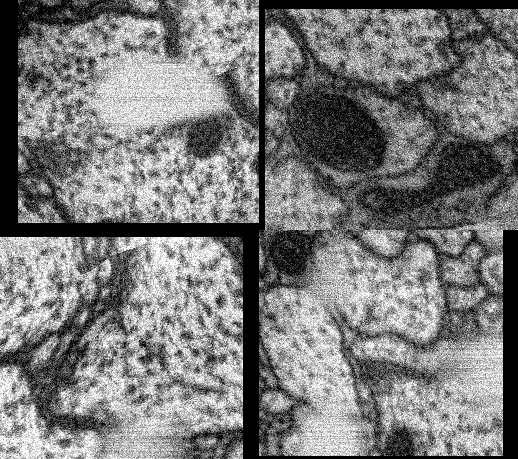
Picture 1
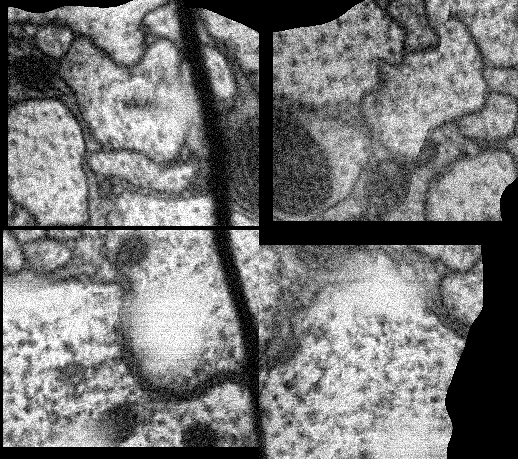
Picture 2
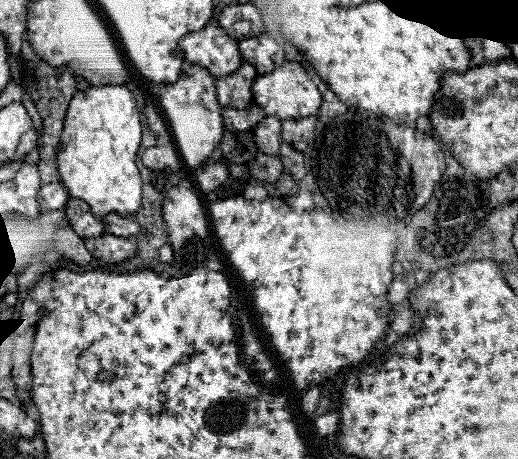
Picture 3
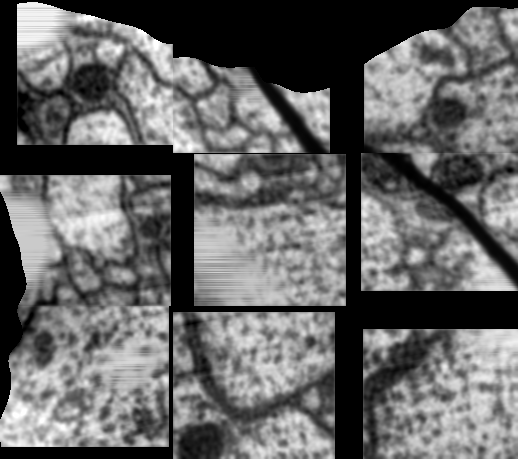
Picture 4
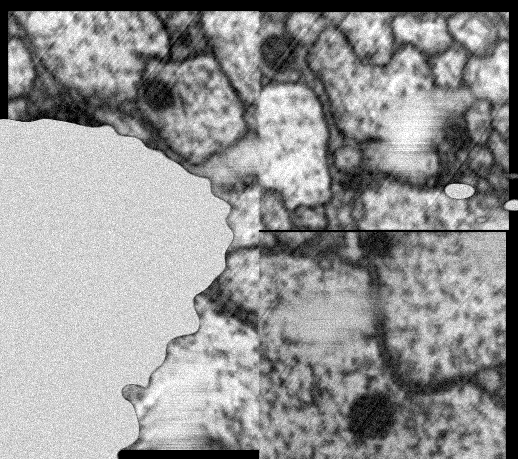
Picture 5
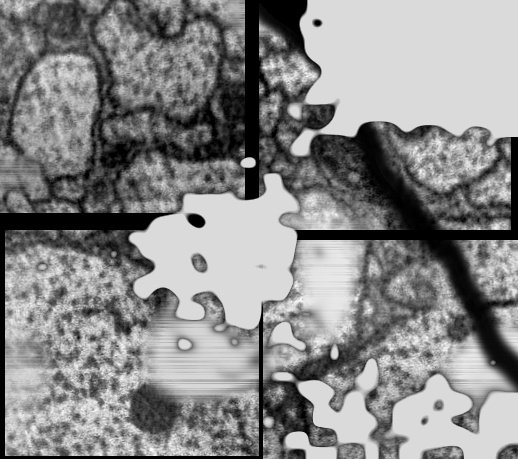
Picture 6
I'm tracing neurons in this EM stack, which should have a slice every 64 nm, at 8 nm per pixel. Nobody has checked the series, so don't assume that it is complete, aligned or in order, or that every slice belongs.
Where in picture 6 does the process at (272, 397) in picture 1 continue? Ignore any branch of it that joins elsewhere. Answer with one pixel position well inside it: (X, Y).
(5, 155)

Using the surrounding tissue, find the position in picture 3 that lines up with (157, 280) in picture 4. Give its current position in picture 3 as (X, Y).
(155, 232)

